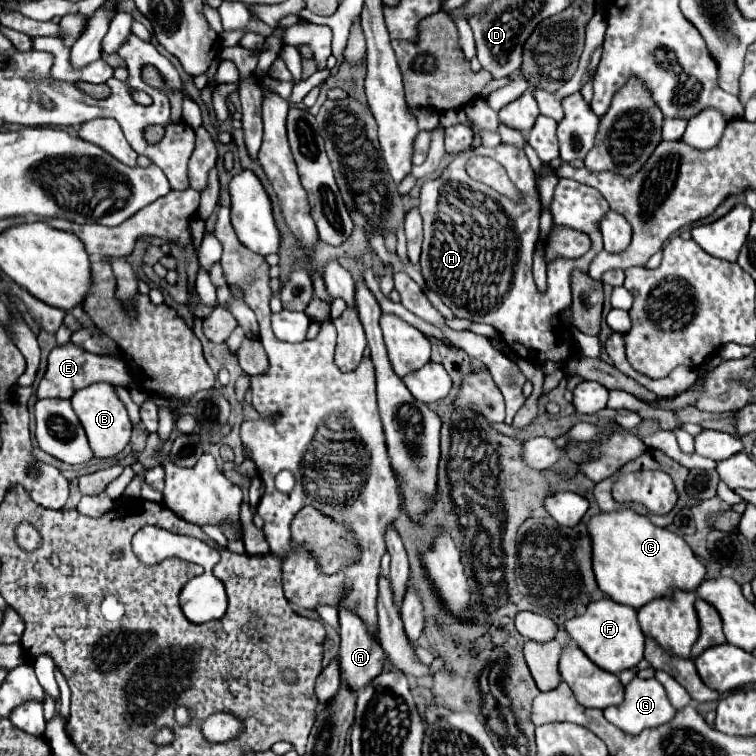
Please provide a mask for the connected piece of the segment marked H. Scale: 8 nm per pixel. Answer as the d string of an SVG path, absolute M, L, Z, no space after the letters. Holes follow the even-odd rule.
M500 143L494 149L478 147L460 153L444 169L442 177L426 181L420 189L420 215L424 219L420 265L428 287L442 297L456 317L492 325L510 349L536 365L544 365L548 359L554 359L562 367L574 353L572 335L560 319L560 313L572 303L572 271L580 269L588 273L592 257L602 251L598 225L610 207L608 201L602 199L600 191L584 183L576 183L574 179L560 179L550 209L556 225L568 225L588 233L592 249L580 259L560 258L547 264L547 289L546 293L540 293L532 279L532 253L538 239L540 195L536 191L536 179L528 157L524 151L506 143ZM472 155L492 155L492 159L504 165L524 199L514 203L490 187L468 179L466 161Z

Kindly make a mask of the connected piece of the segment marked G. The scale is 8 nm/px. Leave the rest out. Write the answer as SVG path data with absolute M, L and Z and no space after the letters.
M634 677L626 685L622 705L604 709L606 721L630 735L640 735L644 729L668 723L672 715L676 715L676 709L670 703L662 683L640 677Z

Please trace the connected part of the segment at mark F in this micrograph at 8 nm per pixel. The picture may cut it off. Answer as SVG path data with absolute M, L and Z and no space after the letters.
M612 599L592 601L586 613L576 615L566 621L566 631L580 645L580 649L602 669L610 673L620 673L622 669L632 669L644 659L644 633L636 621L636 609L628 605L614 603Z

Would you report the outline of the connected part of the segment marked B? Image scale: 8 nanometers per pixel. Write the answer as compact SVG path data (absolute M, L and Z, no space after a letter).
M96 383L92 387L84 387L84 391L76 391L76 395L72 395L72 409L78 415L90 449L96 457L114 457L118 455L130 441L130 433L132 433L132 423L128 419L126 407L122 405L122 401L116 397L114 387L108 383Z

